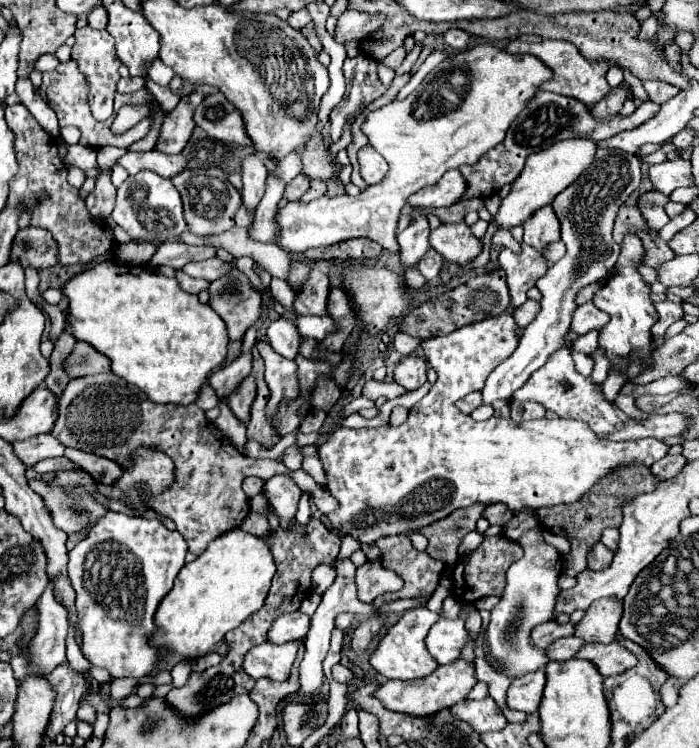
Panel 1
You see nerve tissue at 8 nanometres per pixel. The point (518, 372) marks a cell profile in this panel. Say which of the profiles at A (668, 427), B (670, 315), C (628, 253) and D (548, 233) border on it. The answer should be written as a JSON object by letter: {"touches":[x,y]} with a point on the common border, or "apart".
{"A":{"touches":[536,370]},"B":"apart","C":{"touches":[618,255]},"D":{"touches":[558,220]}}

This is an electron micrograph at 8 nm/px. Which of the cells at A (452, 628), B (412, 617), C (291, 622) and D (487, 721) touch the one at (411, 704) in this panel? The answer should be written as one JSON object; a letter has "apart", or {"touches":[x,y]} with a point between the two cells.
{"A":{"touches":[451,662]},"B":{"touches":[414,678]},"C":"apart","D":{"touches":[457,702]}}

